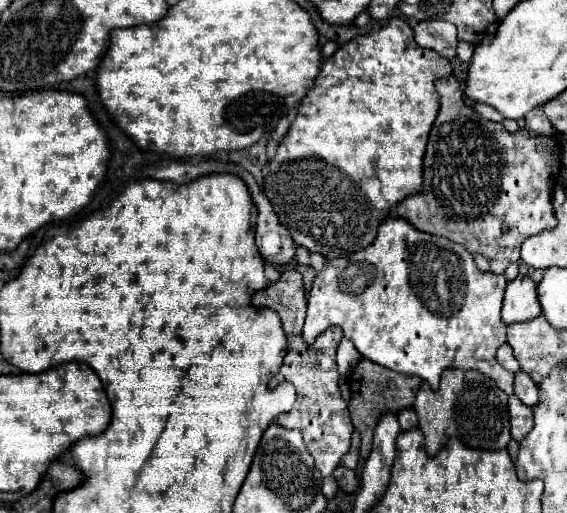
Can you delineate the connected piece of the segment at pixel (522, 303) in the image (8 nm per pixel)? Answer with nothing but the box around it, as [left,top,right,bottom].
[501,274,541,326]

